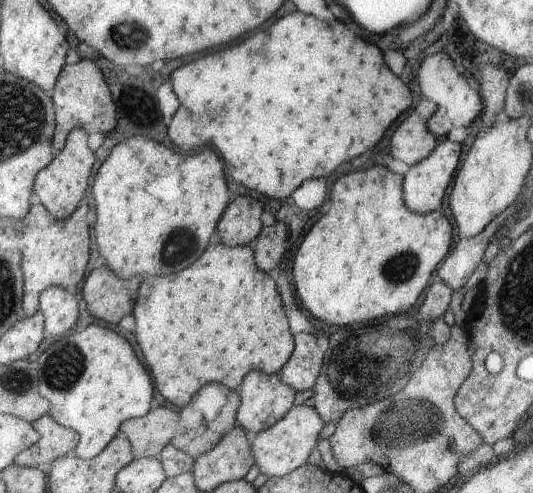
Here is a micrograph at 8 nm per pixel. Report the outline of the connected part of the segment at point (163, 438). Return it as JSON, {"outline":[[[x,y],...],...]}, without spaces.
{"outline":[[[158,406],[139,418],[124,420],[119,434],[130,442],[133,459],[154,458],[177,434],[179,413]]]}

